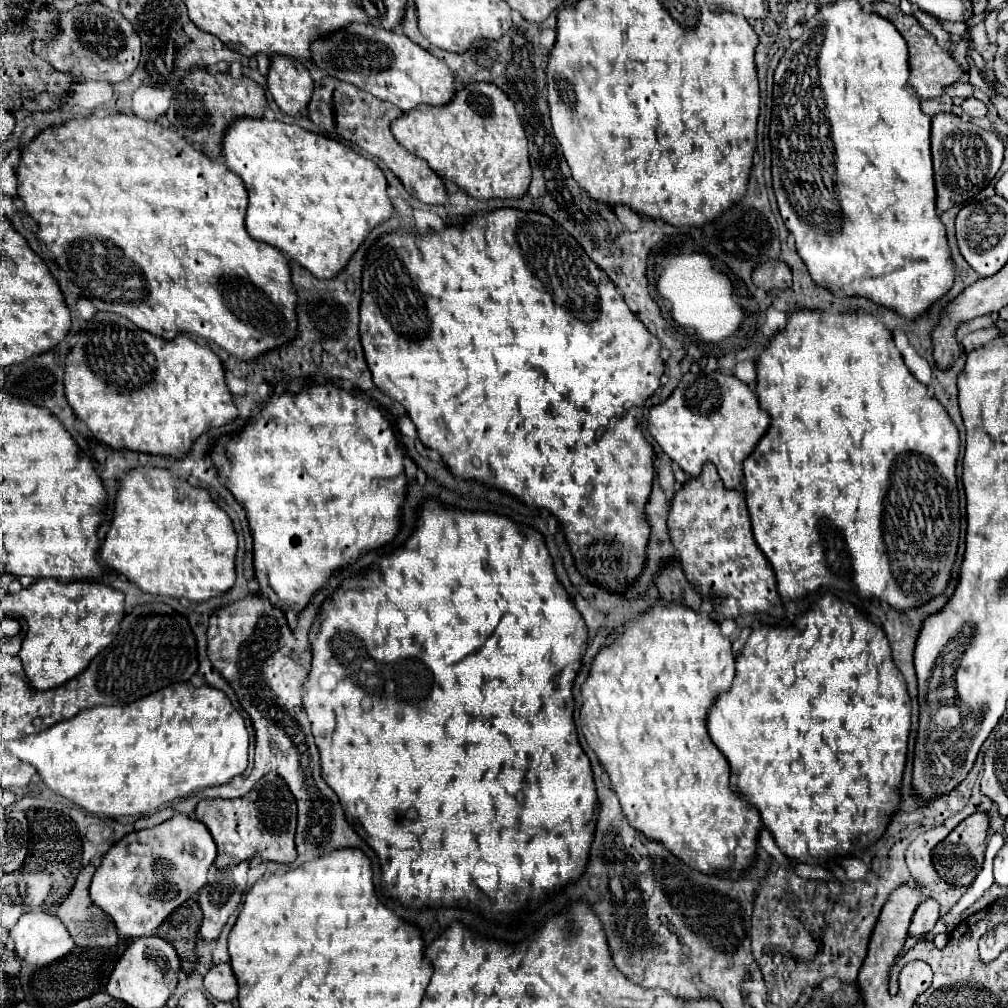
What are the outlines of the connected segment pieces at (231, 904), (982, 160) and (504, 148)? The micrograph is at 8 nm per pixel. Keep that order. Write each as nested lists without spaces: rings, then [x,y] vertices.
[[[247,861],[227,869],[213,867],[209,871],[209,885],[199,891],[199,905],[203,911],[203,925],[199,933],[205,941],[219,937],[223,925],[241,903],[241,897],[247,889],[247,871]]]
[[[937,113],[931,119],[931,155],[937,189],[937,211],[943,213],[953,205],[967,203],[981,189],[985,189],[1003,163],[1003,141],[991,133],[963,121],[953,113]]]
[[[469,83],[455,91],[453,99],[445,105],[431,107],[419,105],[417,109],[405,111],[391,123],[393,137],[413,155],[425,159],[433,171],[451,179],[455,185],[465,189],[471,197],[479,201],[487,201],[493,197],[521,197],[527,191],[531,169],[529,169],[529,155],[527,155],[527,137],[523,125],[515,113],[513,101],[493,83]]]

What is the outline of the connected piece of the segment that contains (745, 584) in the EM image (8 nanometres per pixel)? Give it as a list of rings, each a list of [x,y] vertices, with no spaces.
[[[705,463],[703,471],[673,495],[667,527],[687,579],[695,583],[709,609],[727,619],[757,611],[783,619],[785,611],[777,595],[775,573],[753,539],[745,493],[727,489],[713,463]]]

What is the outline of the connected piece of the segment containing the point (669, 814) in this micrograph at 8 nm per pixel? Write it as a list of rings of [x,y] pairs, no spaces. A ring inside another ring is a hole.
[[[661,599],[661,601],[653,603],[645,613],[639,613],[633,621],[617,627],[613,641],[609,645],[601,647],[599,653],[595,655],[589,675],[587,675],[585,683],[581,685],[581,731],[583,731],[589,747],[597,753],[603,769],[609,773],[611,787],[623,805],[623,813],[627,815],[627,819],[631,821],[631,825],[635,829],[639,829],[643,835],[647,835],[651,839],[667,843],[667,849],[671,849],[671,853],[675,853],[679,859],[683,859],[693,869],[699,869],[705,873],[715,873],[715,875],[727,875],[733,871],[735,877],[739,877],[739,873],[745,867],[749,867],[749,863],[755,857],[757,831],[761,827],[761,817],[759,817],[759,811],[755,809],[755,805],[751,805],[749,801],[745,801],[743,797],[739,797],[737,793],[731,791],[729,763],[727,763],[725,755],[713,745],[713,741],[707,733],[707,725],[705,725],[707,709],[711,707],[711,703],[715,701],[715,697],[719,693],[727,691],[727,687],[733,681],[733,675],[735,675],[735,655],[731,649],[731,639],[723,637],[719,625],[683,603],[675,603],[675,601],[665,603]]]

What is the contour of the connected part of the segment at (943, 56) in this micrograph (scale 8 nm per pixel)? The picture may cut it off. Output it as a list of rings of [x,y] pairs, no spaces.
[[[877,1],[877,3],[873,5],[873,11],[879,13],[881,17],[889,19],[889,21],[897,27],[897,31],[903,35],[903,39],[907,41],[907,45],[909,45],[909,57],[911,57],[909,83],[917,89],[917,93],[919,93],[921,99],[939,97],[939,95],[943,95],[943,87],[953,85],[955,81],[959,81],[959,77],[963,75],[963,67],[961,67],[947,51],[943,51],[943,49],[937,45],[935,37],[933,37],[927,29],[923,29],[923,25],[921,25],[913,15],[903,13],[899,7],[893,7],[893,5],[887,3],[887,1]]]

